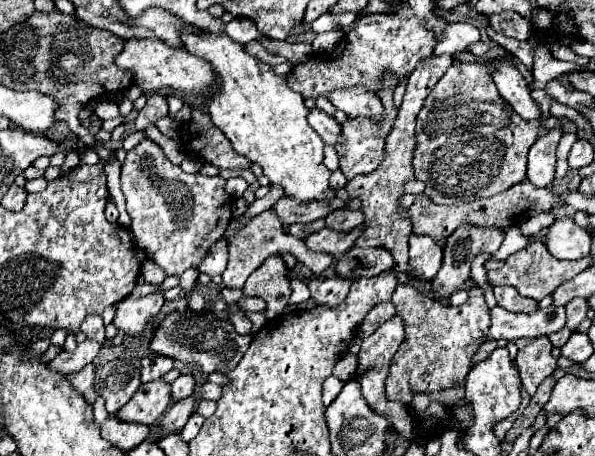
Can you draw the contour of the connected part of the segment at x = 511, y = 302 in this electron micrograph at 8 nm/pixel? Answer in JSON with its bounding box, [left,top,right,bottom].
[495,287,537,311]

